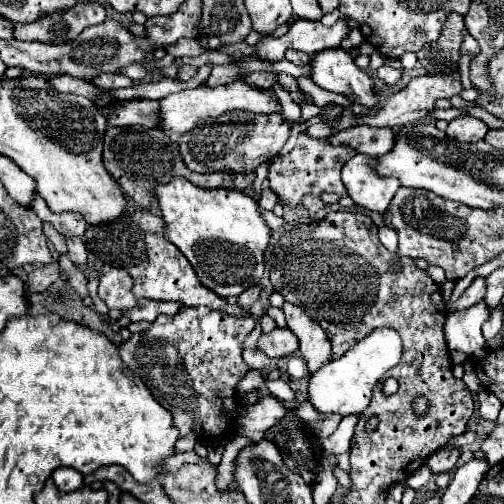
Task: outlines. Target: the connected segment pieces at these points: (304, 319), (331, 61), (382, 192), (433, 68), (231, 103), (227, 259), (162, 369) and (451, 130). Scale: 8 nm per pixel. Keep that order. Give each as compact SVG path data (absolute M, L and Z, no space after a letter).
M284 304L284 316L288 322L288 328L296 334L300 342L300 352L304 360L308 362L308 372L318 372L326 364L332 362L332 344L326 336L326 332L320 328L316 320L306 316L302 308L294 304Z
M332 48L318 52L312 56L310 66L312 66L310 78L320 88L346 94L350 100L356 100L364 106L378 104L370 76L354 64L354 58L346 50Z
M356 154L342 168L342 182L348 196L368 210L384 212L394 198L400 182L396 178L384 178L376 172L376 158Z
M450 14L442 36L434 44L426 44L416 56L428 74L452 74L458 70L460 46L464 40L464 18L460 14Z
M236 80L224 86L218 86L216 90L200 86L194 90L184 90L178 94L168 94L166 98L158 100L160 102L160 118L162 118L162 130L166 134L178 132L184 134L188 130L192 130L192 126L200 120L214 120L226 112L234 112L234 110L244 110L244 112L252 112L252 114L280 114L282 112L282 104L276 96L272 96L268 90L260 90L254 88L250 84L246 84L244 80Z
M174 178L168 184L162 184L156 188L156 196L160 202L162 218L166 222L166 238L178 246L178 250L188 258L188 262L194 266L200 282L216 292L222 298L228 296L240 296L246 288L252 284L258 284L262 274L264 274L264 254L272 236L270 226L260 214L260 206L254 198L250 198L244 192L238 190L226 190L226 188L216 188L216 190L204 190L194 186L186 178Z
M206 306L196 308L182 308L176 316L158 316L152 326L146 332L136 332L130 336L130 340L120 344L120 358L132 370L140 380L148 386L152 396L164 406L170 408L174 416L174 426L180 430L180 436L194 430L202 438L220 436L224 430L230 430L236 424L238 418L238 400L234 398L234 386L244 378L248 372L248 366L242 360L242 348L244 338L252 328L256 326L256 320L252 316L248 318L234 318L222 312L218 316L216 310L210 310Z
M462 116L462 118L456 118L448 124L448 138L456 140L456 142L464 142L464 144L474 144L478 140L482 140L488 132L488 126L478 120L478 118L472 118L472 116Z

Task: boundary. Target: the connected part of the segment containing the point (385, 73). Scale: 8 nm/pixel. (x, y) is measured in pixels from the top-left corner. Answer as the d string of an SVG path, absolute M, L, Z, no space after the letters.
M388 64L380 66L380 68L376 70L376 74L378 74L378 78L380 78L386 86L394 86L394 84L398 84L400 78L402 78L402 70L396 70L396 68L388 66Z

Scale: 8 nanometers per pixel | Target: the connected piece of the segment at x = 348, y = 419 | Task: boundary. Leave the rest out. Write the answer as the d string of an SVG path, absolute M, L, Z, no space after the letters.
M360 414L356 416L344 416L340 426L336 428L336 432L330 438L320 438L316 444L320 444L320 456L326 458L330 454L344 454L350 450L350 440L352 440L352 430L358 422Z

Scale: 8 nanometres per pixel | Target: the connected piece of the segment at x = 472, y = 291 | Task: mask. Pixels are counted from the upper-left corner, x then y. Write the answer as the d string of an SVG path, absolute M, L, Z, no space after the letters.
M478 276L468 288L466 288L466 292L452 304L452 312L456 312L456 310L464 310L464 308L470 308L472 304L476 304L478 300L482 300L484 298L484 288L486 288L486 278L482 278L482 276Z

